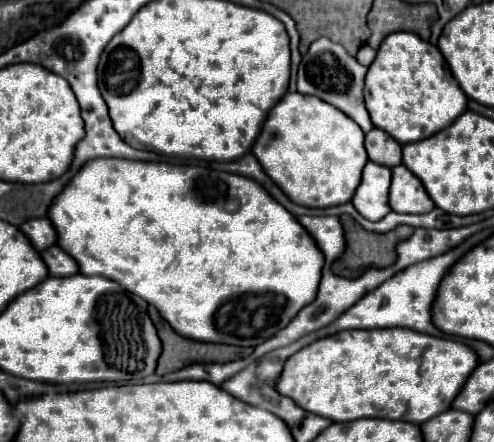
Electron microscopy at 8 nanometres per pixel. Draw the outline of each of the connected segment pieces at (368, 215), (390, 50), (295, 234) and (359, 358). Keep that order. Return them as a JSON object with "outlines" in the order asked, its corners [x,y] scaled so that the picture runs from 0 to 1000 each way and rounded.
{"outlines":[[[[747,364],[735,382],[731,419],[723,423],[711,459],[739,495],[747,500],[775,495],[791,477],[787,419],[791,419],[791,382]]],[[[812,70],[812,75],[791,75],[775,88],[759,138],[747,147],[747,161],[739,174],[739,242],[759,287],[775,292],[800,319],[820,328],[848,314],[864,314],[868,305],[881,305],[885,296],[909,287],[909,278],[917,278],[925,260],[941,256],[945,215],[933,206],[929,188],[917,179],[893,115],[881,102],[856,93],[840,75]]],[[[241,355],[180,360],[180,369],[164,378],[164,387],[148,400],[148,410],[132,423],[132,432],[123,432],[115,450],[103,459],[95,491],[111,514],[115,554],[156,590],[164,622],[204,622],[217,631],[233,631],[237,640],[245,640],[245,649],[253,649],[253,658],[269,658],[269,667],[281,667],[302,690],[310,690],[326,708],[326,717],[354,749],[362,749],[362,758],[395,771],[516,785],[549,767],[557,744],[577,740],[585,722],[593,722],[593,713],[601,713],[601,704],[617,695],[617,686],[634,681],[650,636],[654,577],[642,568],[634,541],[617,532],[617,514],[609,514],[601,495],[573,464],[565,464],[520,410],[460,387],[431,387],[403,373],[265,364]]],[[[711,744],[686,749],[670,762],[654,762],[613,785],[577,817],[577,830],[561,857],[561,885],[593,903],[609,925],[670,948],[678,957],[698,957],[731,943],[763,948],[812,948],[828,957],[860,957],[877,939],[909,925],[909,912],[933,885],[941,848],[966,826],[966,799],[941,776],[917,767],[872,762],[860,753],[840,753],[828,744]]]]}

